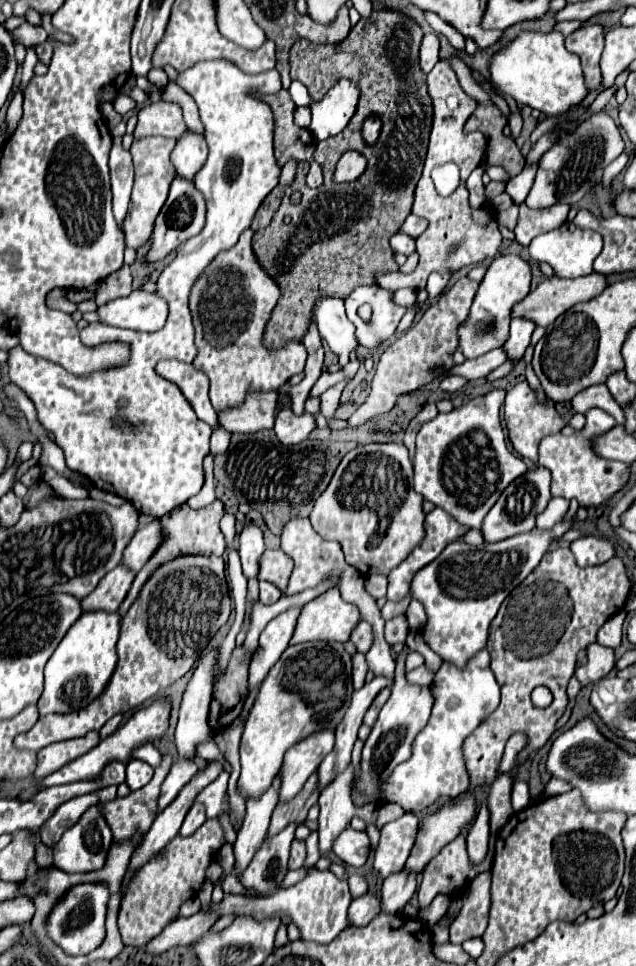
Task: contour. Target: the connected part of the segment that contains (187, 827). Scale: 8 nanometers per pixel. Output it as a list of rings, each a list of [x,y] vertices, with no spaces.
[[[194,804],[190,808],[190,812],[184,818],[184,824],[180,828],[180,836],[190,836],[194,834],[202,824],[206,822],[206,812],[204,812],[204,804]]]

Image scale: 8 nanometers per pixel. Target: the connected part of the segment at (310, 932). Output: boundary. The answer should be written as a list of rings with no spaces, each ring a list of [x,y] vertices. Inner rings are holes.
[[[310,870],[308,876],[286,888],[286,890],[278,890],[272,896],[262,896],[262,898],[244,898],[244,896],[234,896],[234,894],[226,894],[224,900],[220,904],[210,906],[210,910],[220,912],[220,916],[226,914],[256,914],[258,918],[262,916],[290,916],[292,922],[300,928],[302,932],[302,940],[312,940],[318,944],[328,944],[336,938],[336,934],[340,934],[344,928],[348,928],[348,904],[352,902],[352,896],[348,892],[348,882],[336,878],[330,870]]]

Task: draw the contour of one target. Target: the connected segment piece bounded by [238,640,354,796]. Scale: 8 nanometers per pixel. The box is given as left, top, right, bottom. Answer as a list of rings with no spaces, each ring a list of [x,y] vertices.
[[[316,640],[288,646],[264,678],[244,724],[240,742],[240,794],[260,796],[272,784],[290,746],[322,728],[336,728],[348,710],[352,692],[352,658],[344,644]]]

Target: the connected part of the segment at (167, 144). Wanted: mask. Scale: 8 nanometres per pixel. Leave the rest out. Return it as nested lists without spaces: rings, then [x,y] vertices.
[[[154,136],[154,138],[140,138],[134,140],[130,146],[130,154],[134,158],[134,170],[136,170],[136,178],[134,178],[134,188],[132,188],[132,210],[126,216],[124,222],[124,232],[126,232],[126,246],[138,250],[140,246],[144,246],[150,240],[152,228],[154,228],[154,220],[160,212],[160,208],[166,202],[168,196],[168,188],[176,176],[174,164],[170,162],[170,152],[174,150],[176,140],[168,140],[162,136]]]

